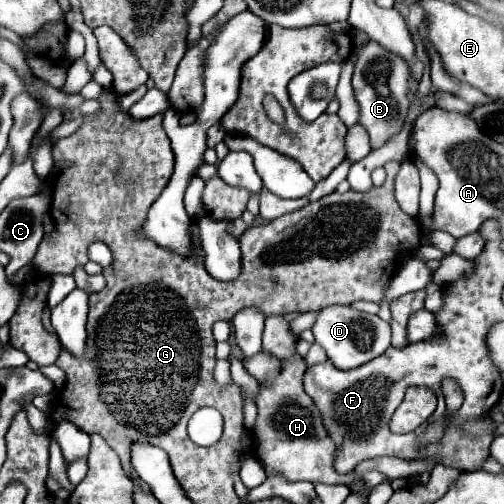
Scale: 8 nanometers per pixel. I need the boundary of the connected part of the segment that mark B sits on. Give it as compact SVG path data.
M367 41L355 51L355 71L353 71L353 97L359 105L359 125L369 133L371 149L379 149L387 139L399 133L405 125L409 111L409 65L403 57L385 51L379 43Z

